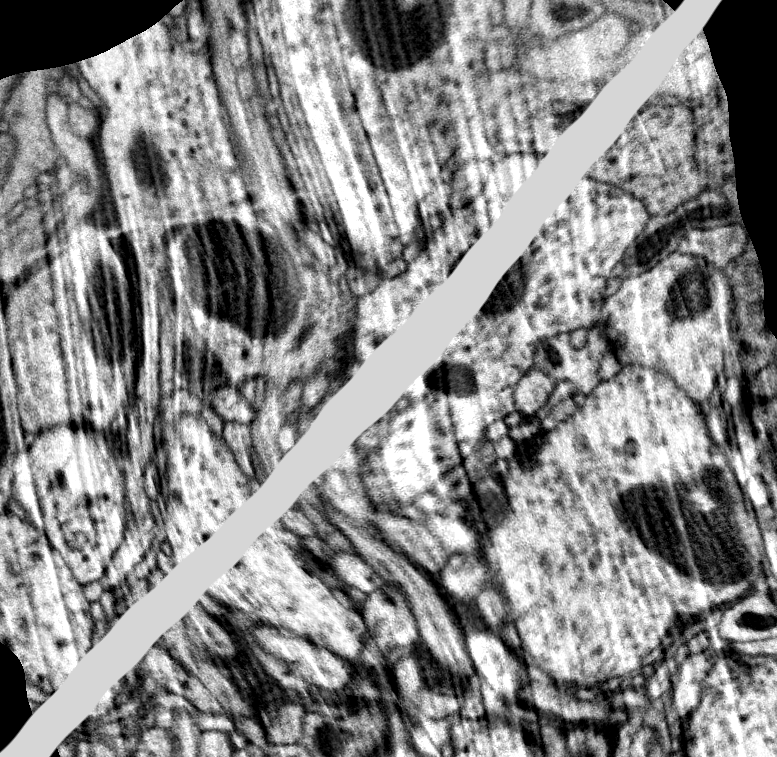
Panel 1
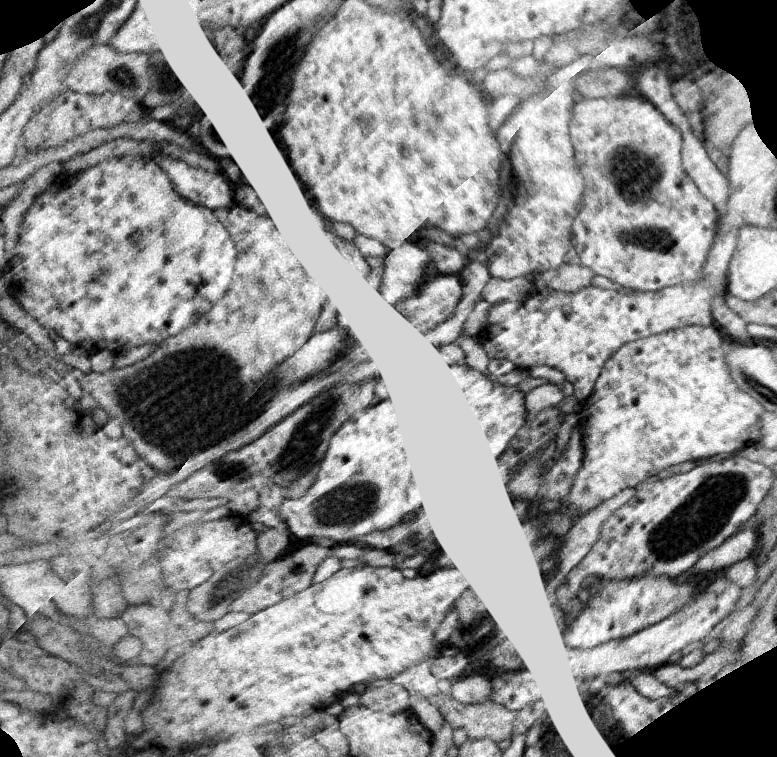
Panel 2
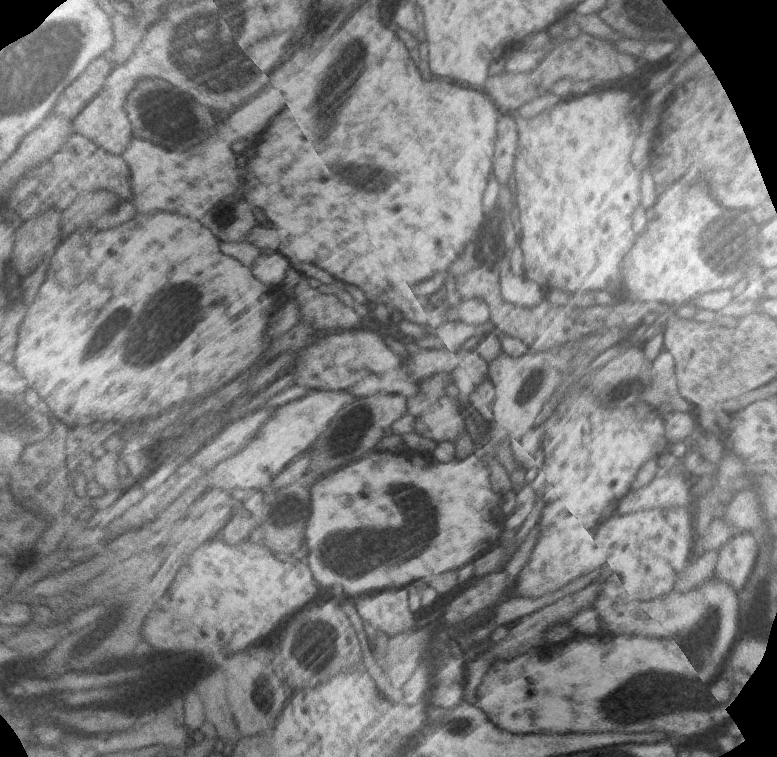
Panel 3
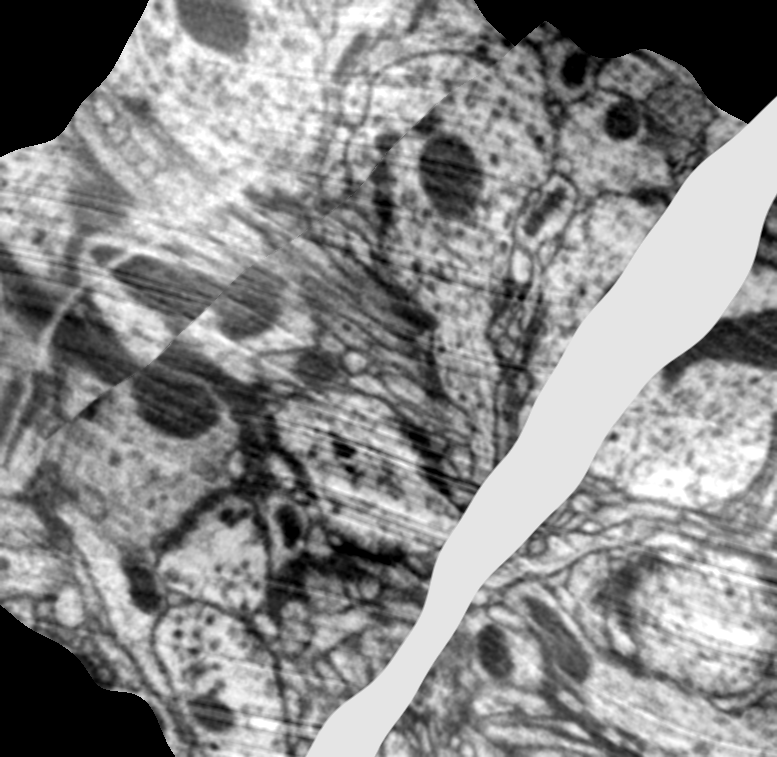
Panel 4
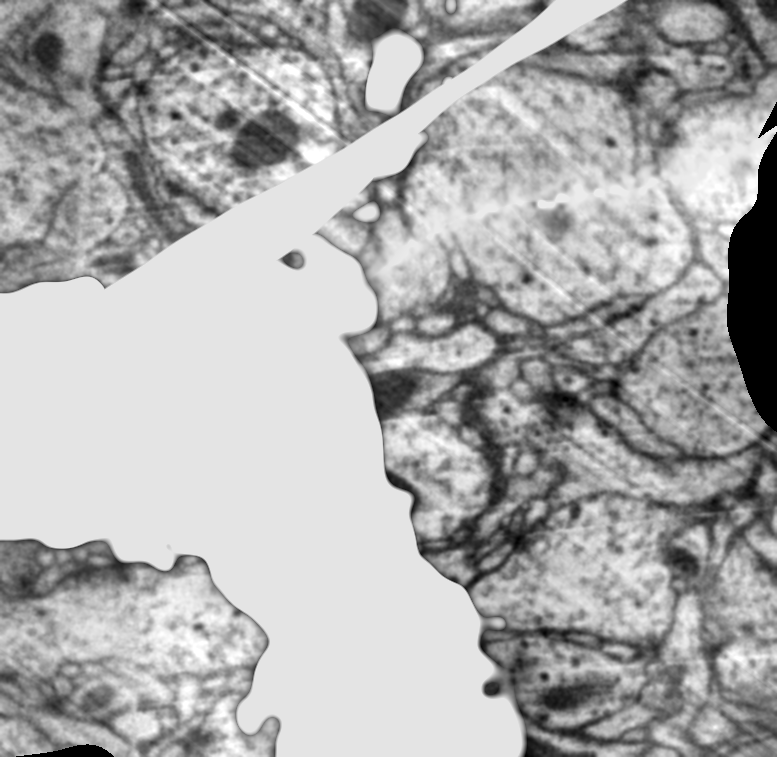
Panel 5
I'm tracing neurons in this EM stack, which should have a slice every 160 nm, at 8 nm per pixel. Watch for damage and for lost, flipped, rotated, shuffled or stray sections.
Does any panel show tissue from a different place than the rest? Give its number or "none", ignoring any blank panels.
none

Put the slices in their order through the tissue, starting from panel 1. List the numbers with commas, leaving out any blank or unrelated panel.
1, 4, 3, 5, 2

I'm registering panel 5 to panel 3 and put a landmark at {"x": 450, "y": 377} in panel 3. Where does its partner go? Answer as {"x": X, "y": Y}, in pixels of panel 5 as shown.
{"x": 512, "y": 371}

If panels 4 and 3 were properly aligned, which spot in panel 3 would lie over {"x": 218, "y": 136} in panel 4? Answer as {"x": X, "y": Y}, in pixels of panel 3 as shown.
{"x": 14, "y": 525}

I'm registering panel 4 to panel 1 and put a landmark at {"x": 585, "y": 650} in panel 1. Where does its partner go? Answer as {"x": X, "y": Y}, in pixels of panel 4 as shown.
{"x": 692, "y": 470}

